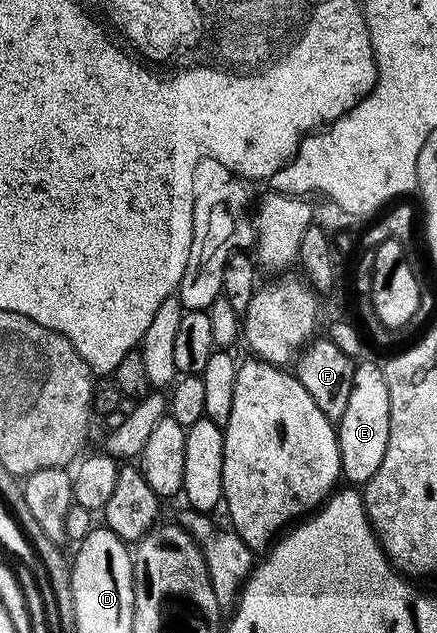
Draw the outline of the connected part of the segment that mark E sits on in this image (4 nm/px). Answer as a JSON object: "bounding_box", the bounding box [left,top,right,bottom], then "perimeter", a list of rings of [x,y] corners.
{"bounding_box":[337,360,389,488],"perimeter":[[[363,360],[356,365],[353,372],[353,389],[349,391],[349,404],[345,407],[345,416],[337,424],[339,436],[339,468],[344,479],[348,478],[355,488],[366,486],[367,481],[381,468],[381,460],[385,460],[385,448],[389,444],[389,384],[385,384],[383,367],[377,361]]]}

